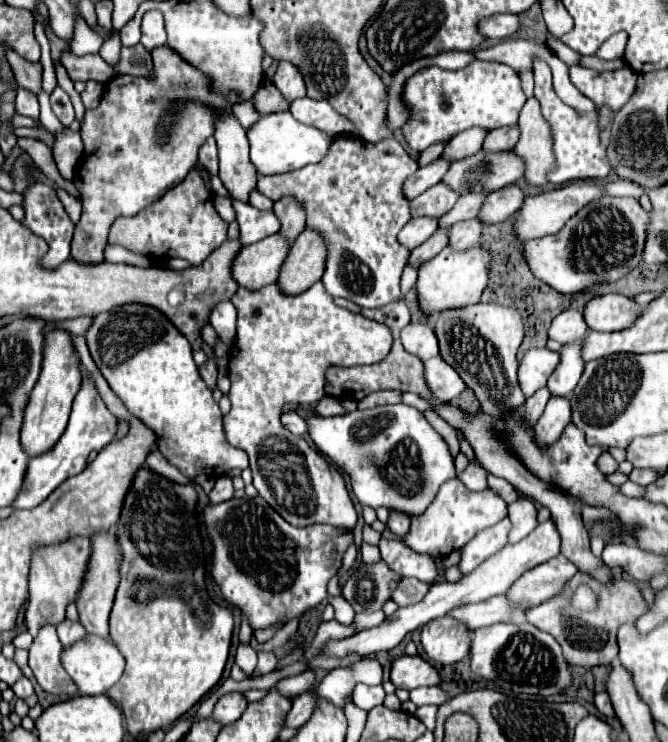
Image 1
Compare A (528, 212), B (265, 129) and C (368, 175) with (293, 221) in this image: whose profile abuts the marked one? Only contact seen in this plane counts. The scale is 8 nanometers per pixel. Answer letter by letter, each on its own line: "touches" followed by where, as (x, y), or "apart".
A: apart
B: apart
C: touches (296, 201)

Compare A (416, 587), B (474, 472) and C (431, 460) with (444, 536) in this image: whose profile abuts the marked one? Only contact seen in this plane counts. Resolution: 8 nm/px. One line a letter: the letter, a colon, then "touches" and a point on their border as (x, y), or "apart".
A: apart
B: touches (468, 488)
C: touches (434, 498)

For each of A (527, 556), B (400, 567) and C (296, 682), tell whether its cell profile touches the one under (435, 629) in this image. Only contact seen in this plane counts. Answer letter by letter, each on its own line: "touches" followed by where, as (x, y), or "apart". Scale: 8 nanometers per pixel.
A: touches (432, 620)
B: apart
C: apart

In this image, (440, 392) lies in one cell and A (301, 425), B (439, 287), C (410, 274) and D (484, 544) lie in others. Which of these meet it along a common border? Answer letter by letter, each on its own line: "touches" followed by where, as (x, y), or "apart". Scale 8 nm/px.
A: apart
B: apart
C: apart
D: apart

